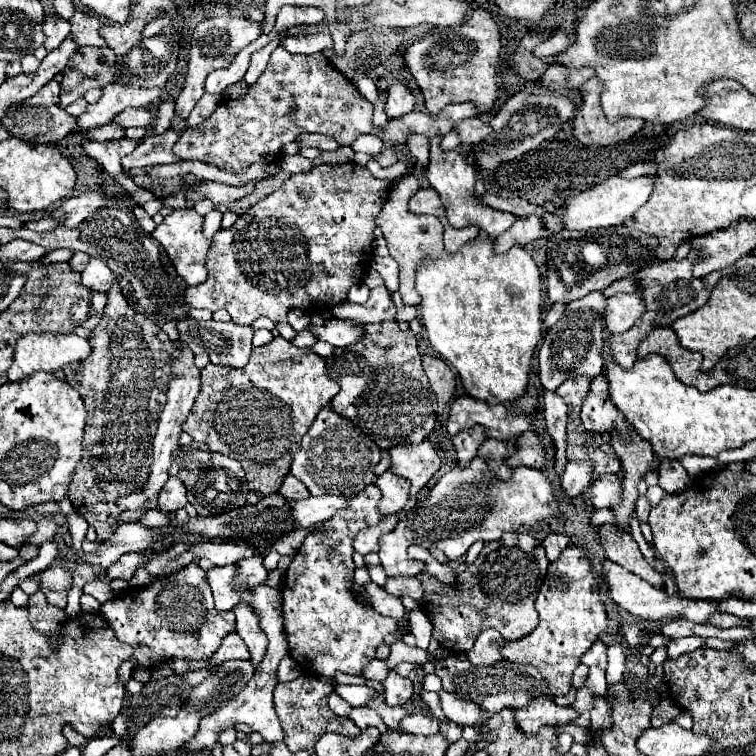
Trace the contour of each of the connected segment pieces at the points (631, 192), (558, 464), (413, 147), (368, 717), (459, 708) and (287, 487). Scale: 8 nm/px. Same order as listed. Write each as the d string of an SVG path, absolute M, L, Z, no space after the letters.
M609 177L603 183L595 185L589 191L575 193L569 197L563 205L563 227L565 229L577 229L577 231L591 231L591 229L607 229L623 225L625 219L629 219L641 205L645 205L647 197L653 191L651 177L637 177L637 179L621 179L621 177Z
M545 393L545 431L553 439L555 445L555 473L561 477L565 469L565 449L567 449L567 405L557 393Z
M411 135L407 147L421 167L429 165L429 139L425 135Z
M357 707L351 711L349 719L359 727L359 729L367 729L367 727L377 727L381 733L387 731L387 725L377 717L377 713L369 707Z
M441 689L439 691L439 701L441 701L441 709L445 713L445 717L457 725L471 725L471 727L479 727L485 713L477 703L471 703L467 699L459 699L457 695Z
M291 473L285 477L285 481L283 481L283 485L281 485L281 489L279 489L279 493L283 495L283 499L287 499L287 501L301 501L301 499L307 499L309 497L309 491L307 491L307 487L303 487L303 483L299 481L299 479L295 479Z

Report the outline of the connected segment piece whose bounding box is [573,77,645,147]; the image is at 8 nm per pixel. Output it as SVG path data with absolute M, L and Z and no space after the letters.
M589 79L579 91L583 101L573 117L573 135L579 143L587 147L607 147L628 141L643 127L645 121L641 119L621 119L617 123L607 123L599 103L599 79Z

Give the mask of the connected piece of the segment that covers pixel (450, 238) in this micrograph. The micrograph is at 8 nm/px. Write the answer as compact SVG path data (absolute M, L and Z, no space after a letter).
M449 225L444 226L444 249L449 255L453 255L455 251L459 251L459 247L467 243L467 241L473 241L477 235L479 235L479 229L477 229L477 227L453 229L453 227L449 227Z

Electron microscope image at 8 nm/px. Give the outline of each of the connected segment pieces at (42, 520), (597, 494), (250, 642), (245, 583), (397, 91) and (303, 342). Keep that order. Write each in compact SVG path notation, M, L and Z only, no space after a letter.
M39 517L37 521L37 531L35 535L29 539L29 545L43 545L45 541L53 539L57 533L57 523L53 521L53 517Z
M605 475L603 479L595 481L595 485L591 487L593 507L615 509L621 505L621 493L623 493L623 487L619 483L619 477L617 475Z
M237 603L233 607L233 613L237 617L237 633L245 641L245 645L251 653L251 661L255 665L259 665L259 661L263 659L263 655L267 651L267 635L259 627L259 615L255 613L255 609L249 603Z
M251 557L251 559L239 559L235 563L237 571L237 579L235 579L235 587L243 587L253 591L255 587L263 585L267 581L267 569L263 567L263 557Z
M395 83L387 89L387 105L385 105L387 119L397 119L411 113L413 105L415 105L415 97L405 85Z
M307 329L301 331L301 333L297 333L297 335L291 339L291 343L293 343L295 347L311 347L315 341L317 341L317 339L315 339Z

